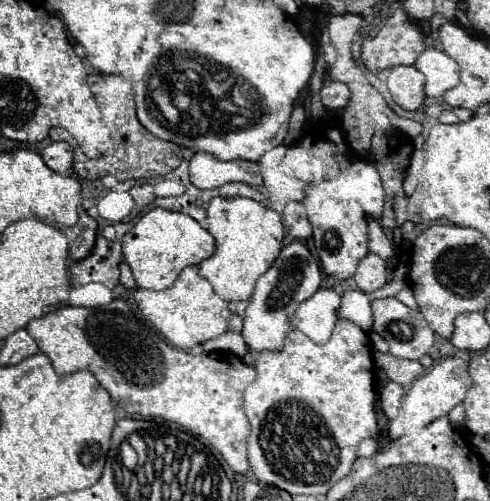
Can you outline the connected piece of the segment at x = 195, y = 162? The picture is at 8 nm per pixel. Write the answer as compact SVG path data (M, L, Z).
M195 153L189 163L191 183L199 189L217 189L227 181L241 181L253 187L263 185L263 177L259 175L257 163L249 161L217 161L213 155Z

